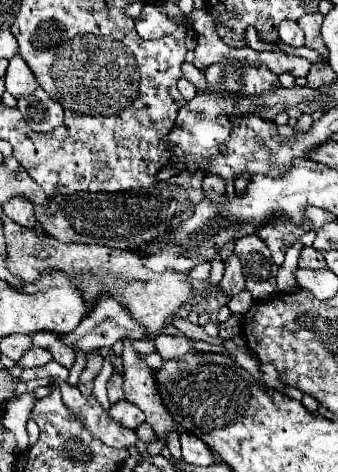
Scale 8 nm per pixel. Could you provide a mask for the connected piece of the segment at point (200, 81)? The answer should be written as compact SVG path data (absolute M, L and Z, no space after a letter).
M182 63L182 73L184 73L184 79L188 79L198 93L208 93L208 85L206 85L206 77L204 73L200 73L192 63Z

